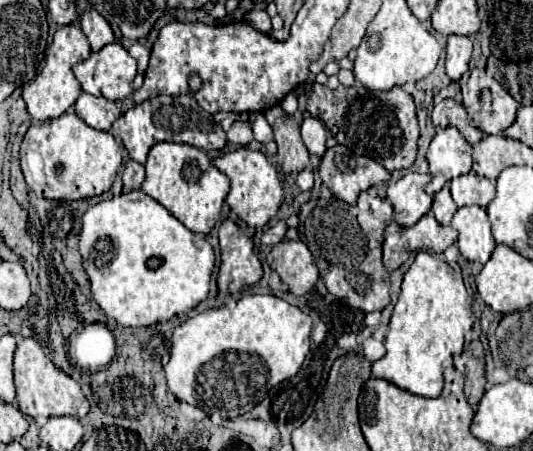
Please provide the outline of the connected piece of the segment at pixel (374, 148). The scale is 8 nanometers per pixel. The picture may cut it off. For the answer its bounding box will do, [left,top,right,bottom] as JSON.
[306,83,416,171]

